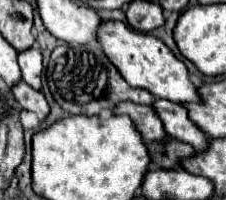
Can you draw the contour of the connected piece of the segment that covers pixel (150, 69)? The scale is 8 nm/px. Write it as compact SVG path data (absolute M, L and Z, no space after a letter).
M101 20L97 42L101 44L105 56L115 64L119 74L133 88L147 88L157 98L167 98L171 102L199 102L197 88L187 76L187 66L177 60L177 56L155 36L137 32L119 20Z

